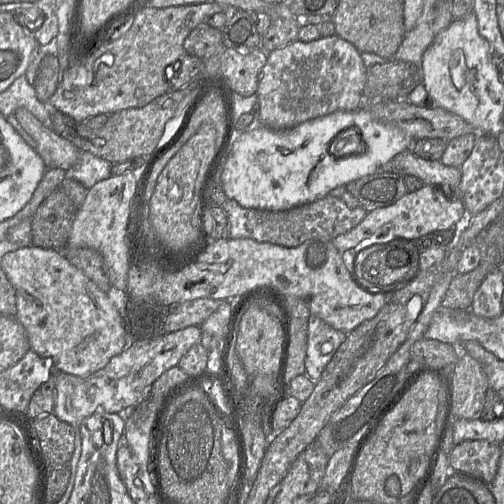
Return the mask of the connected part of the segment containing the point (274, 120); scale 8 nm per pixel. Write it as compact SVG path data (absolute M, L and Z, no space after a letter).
M333 35L311 42L294 41L268 54L259 74L259 123L270 130L289 130L303 122L337 111L359 109L363 103L367 67L360 51Z

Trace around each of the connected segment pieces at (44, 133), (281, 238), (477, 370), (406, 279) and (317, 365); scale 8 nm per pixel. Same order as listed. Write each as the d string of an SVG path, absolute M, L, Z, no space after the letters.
M16 109L14 116L35 140L36 152L44 160L46 167L67 171L79 161L81 150L53 129L45 127L27 109Z
M326 196L312 203L286 211L264 211L244 208L227 198L222 204L229 224L230 238L249 238L285 247L296 247L308 240L333 240L357 226L368 211L361 207L350 208L340 198Z
M461 351L458 362L451 370L452 377L452 413L456 418L469 420L480 419L485 403L489 381L480 363L469 354Z
M394 239L375 244L357 252L352 273L356 282L371 293L387 293L398 290L411 282L419 273L420 251L412 241Z
M311 314L308 319L304 375L312 381L319 380L345 337L345 332L333 329L319 317Z

